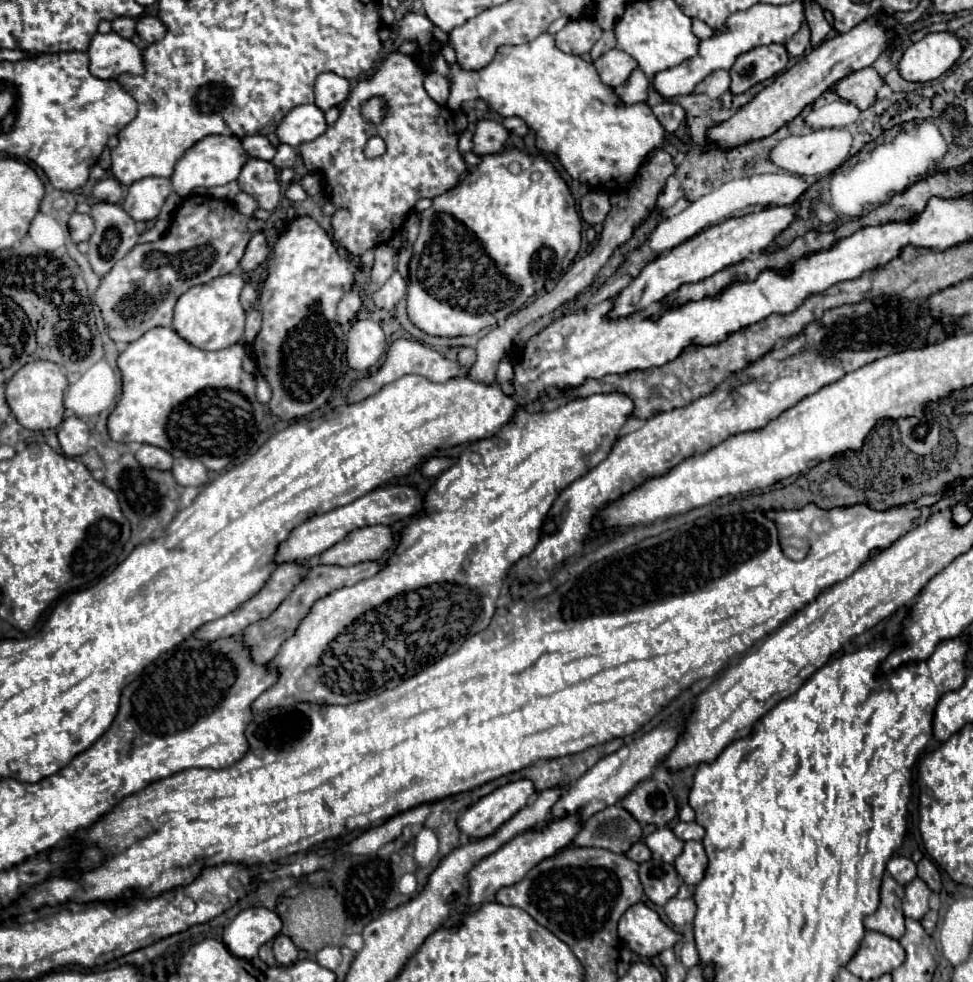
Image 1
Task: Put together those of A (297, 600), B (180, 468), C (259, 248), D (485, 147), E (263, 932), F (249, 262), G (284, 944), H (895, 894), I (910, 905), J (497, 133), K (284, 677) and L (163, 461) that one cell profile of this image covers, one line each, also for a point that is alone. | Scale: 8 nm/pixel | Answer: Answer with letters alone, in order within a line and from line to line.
A
B
C F
D J
E
G
H
I
K
L

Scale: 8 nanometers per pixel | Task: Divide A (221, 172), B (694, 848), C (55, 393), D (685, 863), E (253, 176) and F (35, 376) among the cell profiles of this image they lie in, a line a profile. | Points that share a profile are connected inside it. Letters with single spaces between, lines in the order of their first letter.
A
B D
C F
E

